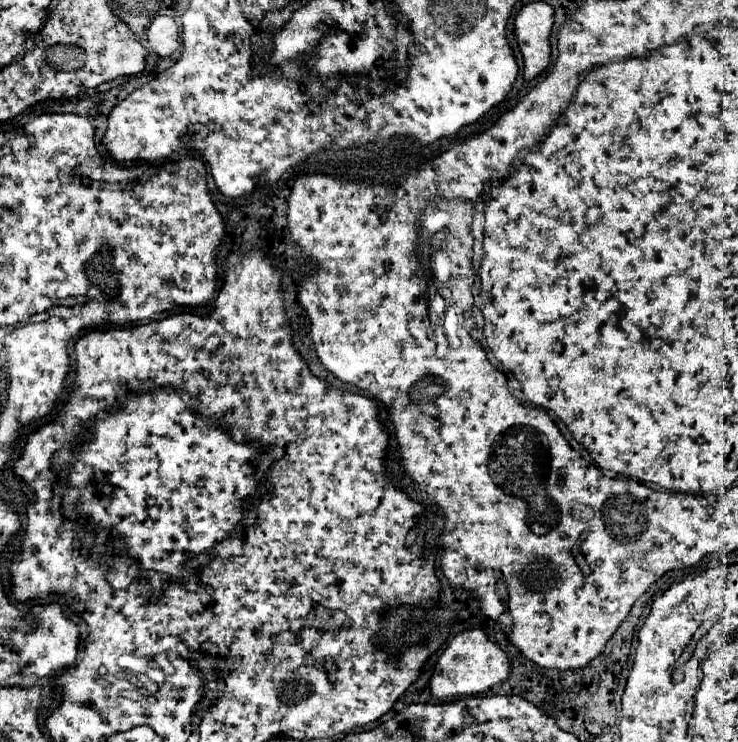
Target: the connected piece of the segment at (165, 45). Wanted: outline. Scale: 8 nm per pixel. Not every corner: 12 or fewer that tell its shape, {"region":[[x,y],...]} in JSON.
{"region":[[156,17],[148,47],[160,57],[178,49],[178,25]]}

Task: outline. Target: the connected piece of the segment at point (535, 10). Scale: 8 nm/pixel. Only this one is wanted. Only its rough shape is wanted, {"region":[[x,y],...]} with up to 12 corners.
{"region":[[524,5],[514,21],[526,81],[550,65],[554,9]]}

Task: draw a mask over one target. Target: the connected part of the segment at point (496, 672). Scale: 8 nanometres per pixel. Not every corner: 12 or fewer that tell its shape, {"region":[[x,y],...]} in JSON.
{"region":[[464,629],[438,655],[434,699],[486,693],[512,661],[482,629]]}

